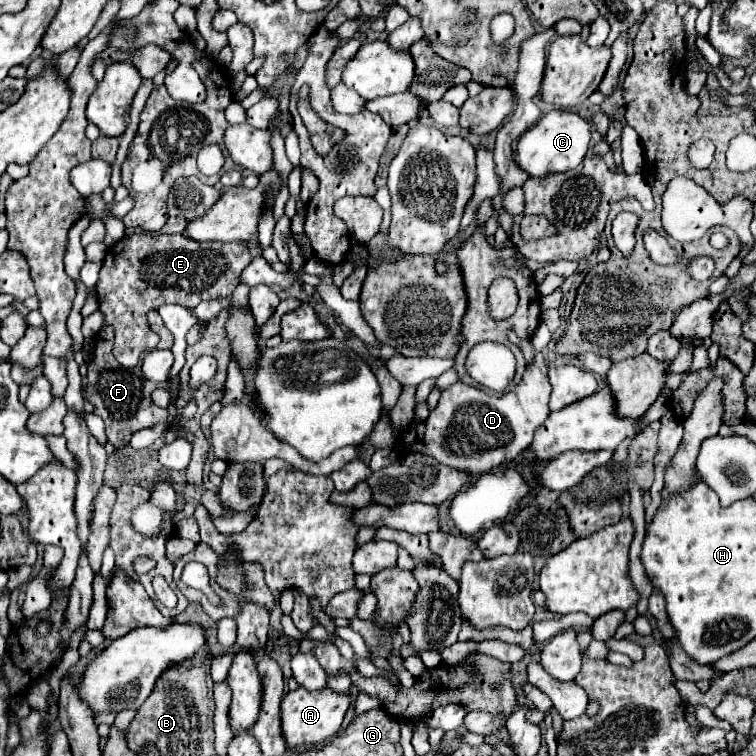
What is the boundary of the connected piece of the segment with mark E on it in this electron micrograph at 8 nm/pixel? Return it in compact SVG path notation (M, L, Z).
M183 234L123 236L107 250L95 286L105 324L111 324L115 333L115 360L123 368L134 368L144 353L156 348L159 337L149 328L149 310L157 310L167 302L193 308L201 300L227 298L233 294L247 262L251 262L251 254L245 242L199 244L183 238Z

